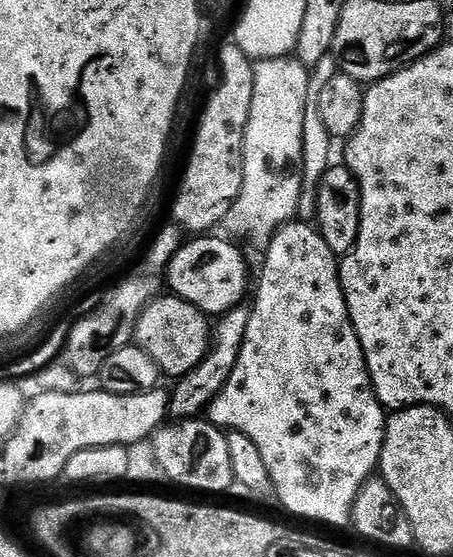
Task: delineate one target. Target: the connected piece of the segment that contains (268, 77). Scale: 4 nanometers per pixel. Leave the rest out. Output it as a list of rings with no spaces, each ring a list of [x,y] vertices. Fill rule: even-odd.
[[[296,57],[262,58],[253,67],[255,72],[255,96],[251,100],[251,116],[245,129],[245,146],[241,149],[243,184],[233,207],[227,215],[228,233],[246,234],[261,244],[269,239],[287,222],[298,217],[297,206],[302,205],[301,186],[304,183],[304,112],[308,100],[310,69]]]

